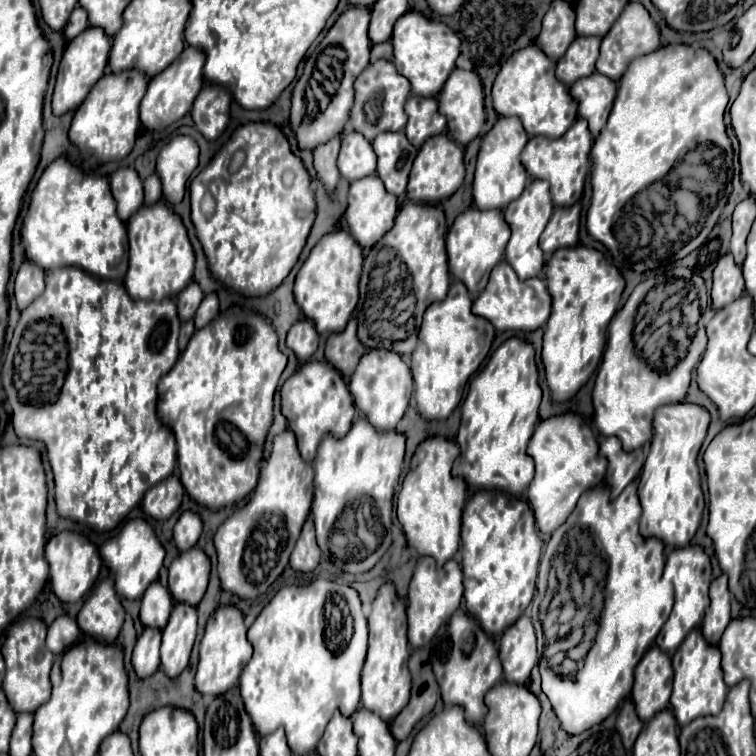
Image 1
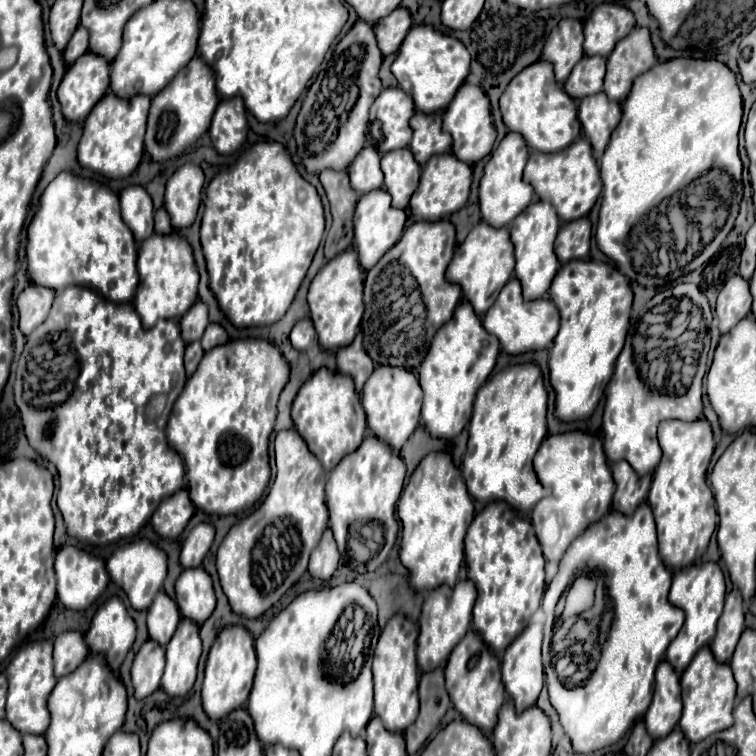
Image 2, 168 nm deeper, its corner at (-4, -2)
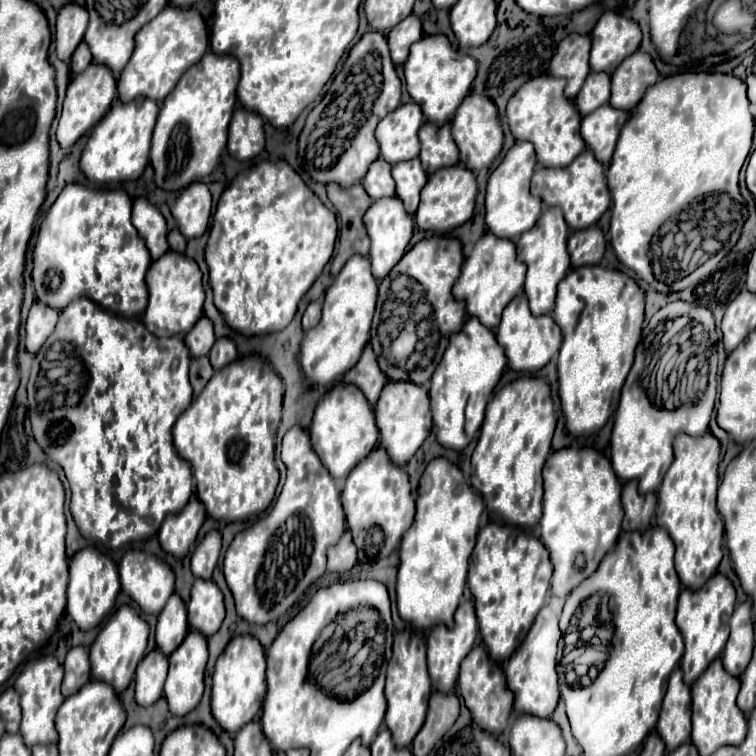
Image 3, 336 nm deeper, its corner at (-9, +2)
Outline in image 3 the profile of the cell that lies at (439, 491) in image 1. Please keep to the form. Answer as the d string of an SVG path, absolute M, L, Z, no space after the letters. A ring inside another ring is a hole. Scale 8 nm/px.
M435 458L427 464L417 490L417 512L415 522L411 530L405 532L399 548L401 566L397 574L397 610L399 616L407 622L413 622L415 626L433 626L433 624L451 624L453 612L457 604L461 602L463 590L465 590L465 578L467 578L467 566L469 556L475 546L475 536L479 528L479 516L483 512L483 500L481 496L467 484L463 472L447 462L445 458Z

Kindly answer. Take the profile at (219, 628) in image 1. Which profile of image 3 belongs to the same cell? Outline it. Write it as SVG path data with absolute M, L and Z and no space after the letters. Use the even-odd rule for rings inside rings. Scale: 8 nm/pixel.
M241 634L231 638L231 642L225 646L221 656L217 658L215 672L213 672L213 688L211 688L211 710L215 720L221 724L223 730L227 730L231 736L253 720L263 706L267 684L265 684L265 652L257 638L249 634Z

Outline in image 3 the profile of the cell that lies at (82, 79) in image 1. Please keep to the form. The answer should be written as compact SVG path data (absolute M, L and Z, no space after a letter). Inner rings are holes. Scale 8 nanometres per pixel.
M89 64L85 72L73 76L73 80L67 86L67 96L63 100L63 112L57 128L59 144L63 148L73 146L81 134L85 134L105 116L105 112L111 108L115 100L115 94L117 94L117 82L113 78L113 72L109 72L109 68L105 68L103 64Z

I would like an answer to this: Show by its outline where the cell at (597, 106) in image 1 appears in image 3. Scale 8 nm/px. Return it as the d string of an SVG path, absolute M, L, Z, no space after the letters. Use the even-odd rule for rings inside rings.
M603 104L597 112L591 112L581 120L581 136L601 164L609 164L619 130L627 118L629 112L617 112L611 104Z

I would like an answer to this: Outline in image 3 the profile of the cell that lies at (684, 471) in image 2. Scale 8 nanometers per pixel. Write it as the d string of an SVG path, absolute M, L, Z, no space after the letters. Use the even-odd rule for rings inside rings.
M707 432L705 436L677 434L673 440L675 460L667 470L663 484L657 492L657 524L669 532L675 542L675 564L681 584L687 588L701 588L709 576L717 572L723 546L723 518L717 512L717 466L719 466L719 440Z

